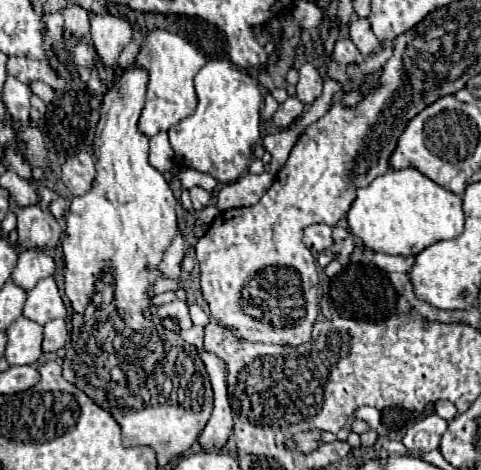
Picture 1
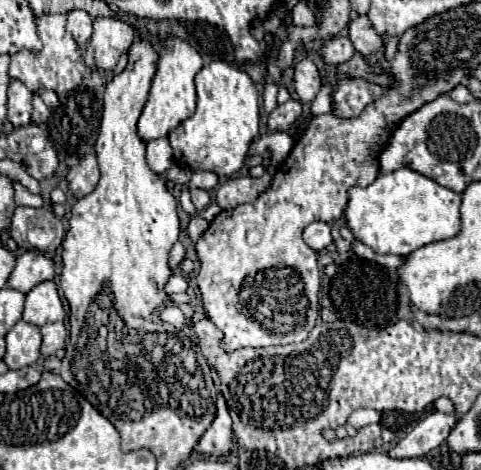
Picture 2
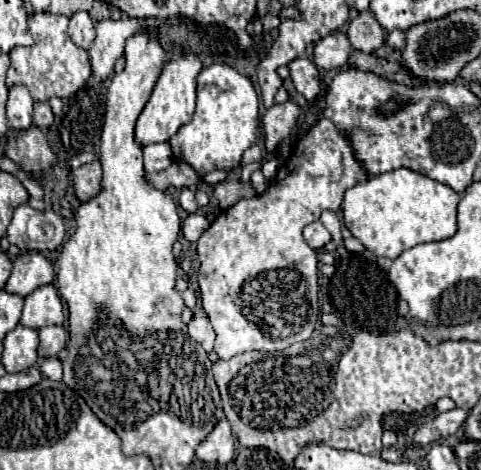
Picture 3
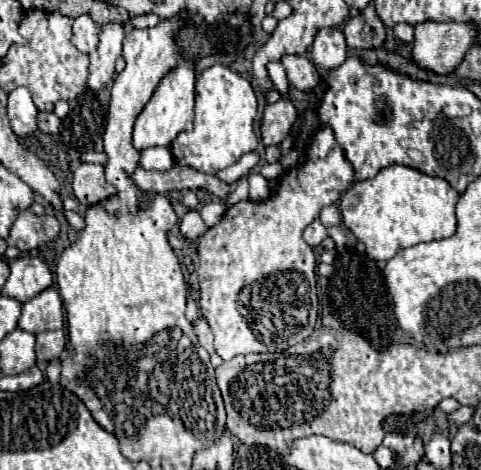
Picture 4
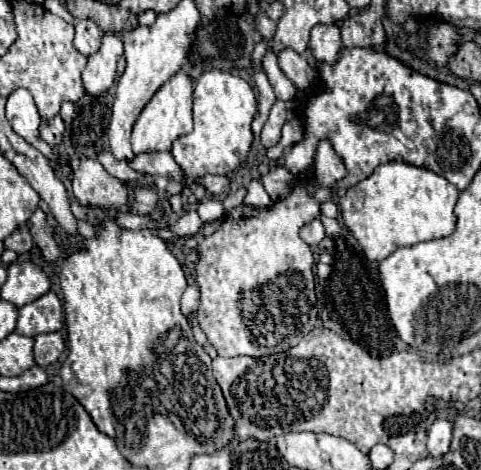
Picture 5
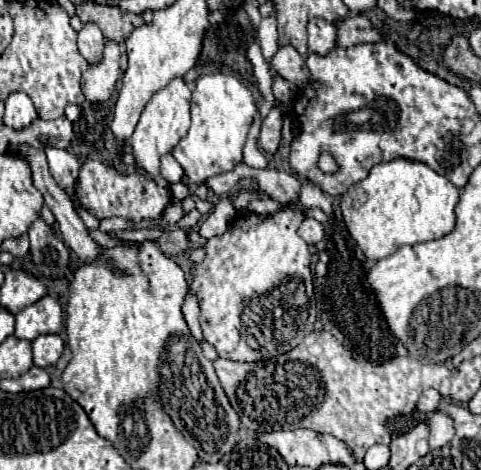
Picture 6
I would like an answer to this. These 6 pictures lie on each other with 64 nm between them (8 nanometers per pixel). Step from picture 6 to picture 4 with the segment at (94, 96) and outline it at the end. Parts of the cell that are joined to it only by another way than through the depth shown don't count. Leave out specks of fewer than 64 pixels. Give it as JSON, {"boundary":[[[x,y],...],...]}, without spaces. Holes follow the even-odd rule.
{"boundary":[[[106,24],[100,28],[100,44],[98,50],[90,52],[88,66],[88,88],[102,90],[114,80],[114,64],[116,58],[122,56],[122,40],[124,40],[122,24]]]}

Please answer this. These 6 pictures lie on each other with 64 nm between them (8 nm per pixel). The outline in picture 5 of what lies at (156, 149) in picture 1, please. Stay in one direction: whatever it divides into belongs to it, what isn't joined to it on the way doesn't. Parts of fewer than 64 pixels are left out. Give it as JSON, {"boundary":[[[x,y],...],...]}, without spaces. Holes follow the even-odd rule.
{"boundary":[[[154,152],[154,154],[138,154],[130,160],[128,164],[136,172],[146,172],[146,174],[158,174],[172,178],[176,182],[182,182],[182,168],[176,164],[170,152]]]}

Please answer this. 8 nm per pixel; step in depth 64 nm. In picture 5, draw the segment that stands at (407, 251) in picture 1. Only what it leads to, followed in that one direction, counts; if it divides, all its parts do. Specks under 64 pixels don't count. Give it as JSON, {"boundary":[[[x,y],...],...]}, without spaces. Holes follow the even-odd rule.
{"boundary":[[[406,162],[380,164],[366,180],[340,196],[344,224],[360,242],[368,260],[384,260],[400,246],[446,238],[456,228],[454,206],[460,190],[444,176]]]}

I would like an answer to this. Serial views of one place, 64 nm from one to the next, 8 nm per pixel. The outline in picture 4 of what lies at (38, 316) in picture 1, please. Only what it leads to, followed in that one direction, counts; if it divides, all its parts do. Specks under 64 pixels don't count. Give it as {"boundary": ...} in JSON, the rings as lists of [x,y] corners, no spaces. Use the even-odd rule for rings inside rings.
{"boundary":[[[46,288],[22,306],[22,316],[18,328],[30,334],[40,334],[44,330],[58,330],[64,326],[62,300],[54,288]]]}

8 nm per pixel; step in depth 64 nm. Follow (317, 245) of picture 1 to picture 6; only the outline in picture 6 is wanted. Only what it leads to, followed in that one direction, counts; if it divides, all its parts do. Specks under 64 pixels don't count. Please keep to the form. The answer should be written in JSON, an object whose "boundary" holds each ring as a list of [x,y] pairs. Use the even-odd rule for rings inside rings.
{"boundary":[[[306,218],[306,220],[300,224],[298,234],[300,234],[308,244],[316,244],[316,242],[320,242],[320,240],[324,238],[324,226],[322,226],[318,220],[314,220],[314,218]]]}

